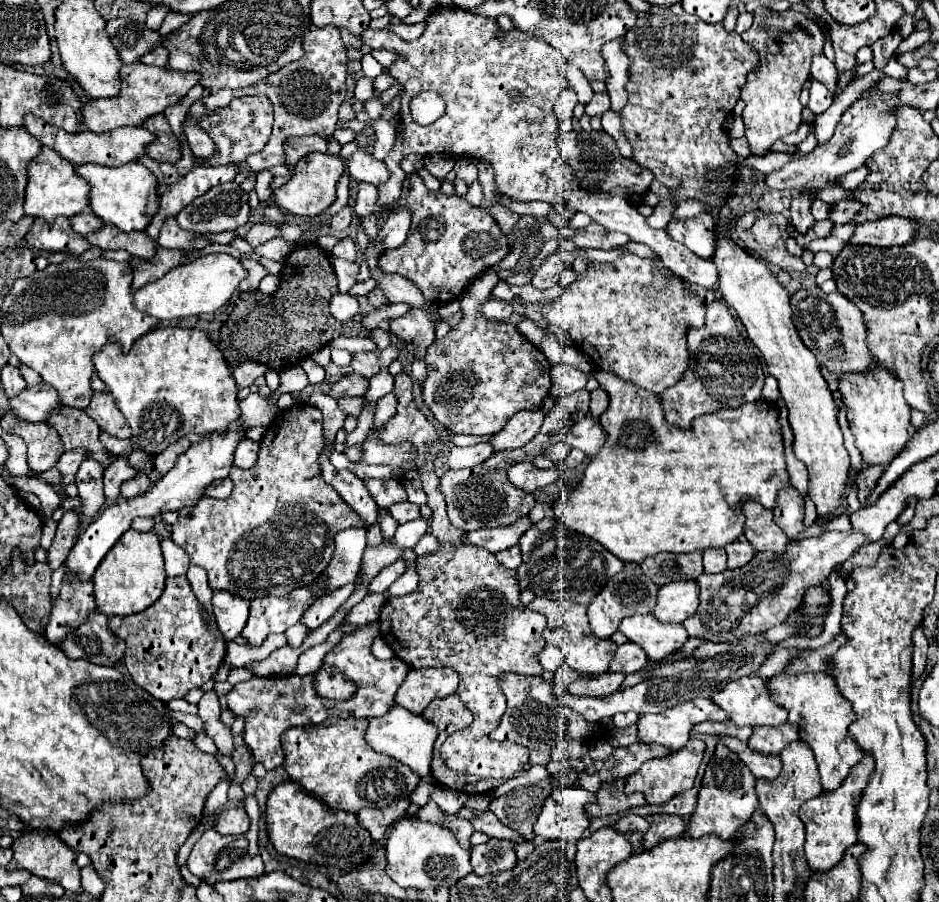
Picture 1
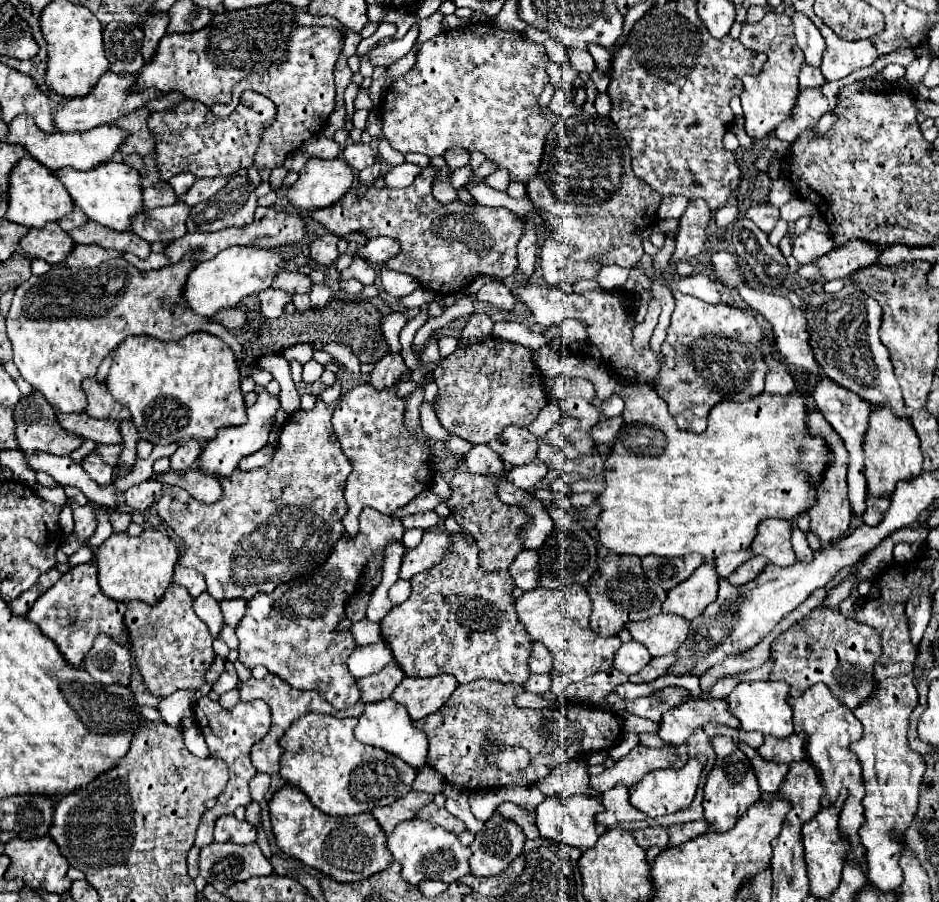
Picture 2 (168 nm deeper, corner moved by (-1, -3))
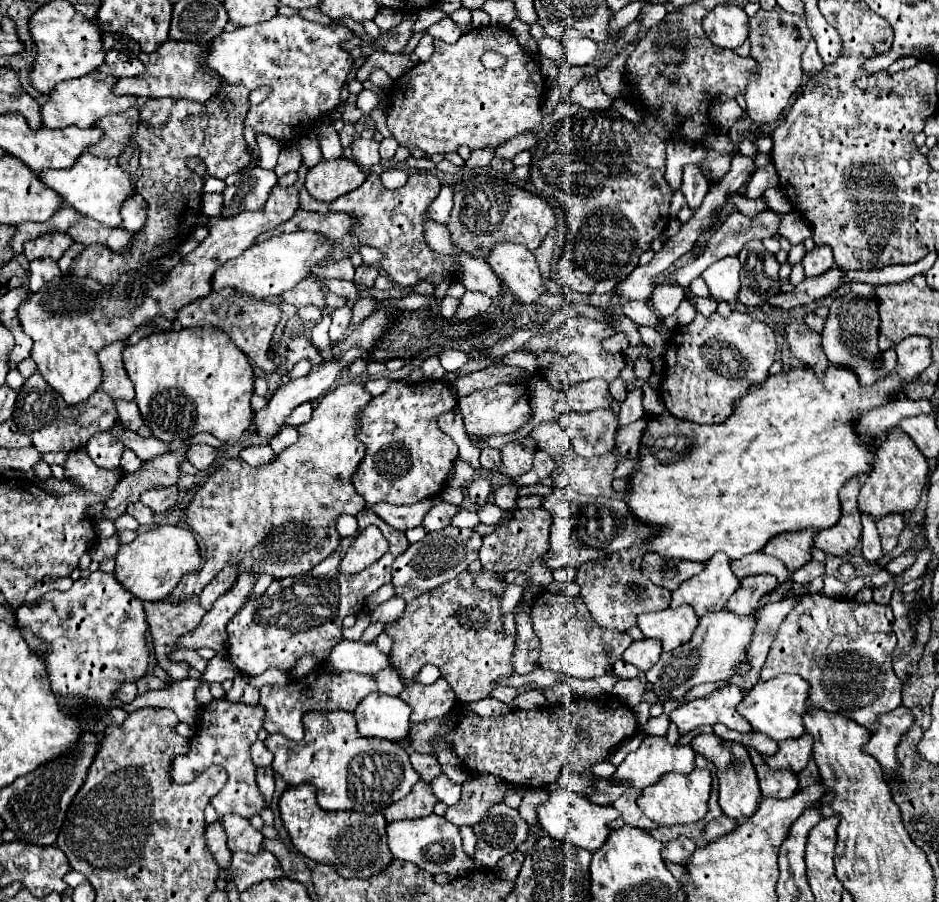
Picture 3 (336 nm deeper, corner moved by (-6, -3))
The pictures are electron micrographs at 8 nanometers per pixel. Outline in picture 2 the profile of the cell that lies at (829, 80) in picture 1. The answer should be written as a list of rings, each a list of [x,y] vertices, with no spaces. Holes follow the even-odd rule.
[[[796,13],[792,17],[792,23],[794,23],[794,31],[796,31],[796,43],[802,49],[802,53],[806,55],[806,63],[812,67],[820,67],[826,45],[822,41],[822,35],[818,33],[818,27],[802,13]]]

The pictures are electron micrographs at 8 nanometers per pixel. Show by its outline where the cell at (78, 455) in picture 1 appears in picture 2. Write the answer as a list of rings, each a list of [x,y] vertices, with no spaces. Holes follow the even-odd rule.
[[[98,445],[92,453],[98,453],[102,459],[106,459],[106,463],[110,467],[114,467],[118,461],[118,455],[120,455],[120,445]]]

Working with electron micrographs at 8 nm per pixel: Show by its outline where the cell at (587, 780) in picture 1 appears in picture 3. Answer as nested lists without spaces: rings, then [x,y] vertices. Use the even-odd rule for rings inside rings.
[[[645,737],[641,747],[625,757],[615,777],[631,781],[633,787],[645,789],[655,785],[661,775],[677,771],[691,773],[695,769],[695,751],[691,745],[671,745],[665,737]]]

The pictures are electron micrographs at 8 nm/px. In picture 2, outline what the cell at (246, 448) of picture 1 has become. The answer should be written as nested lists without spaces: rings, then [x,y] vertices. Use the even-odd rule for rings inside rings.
[[[266,445],[266,447],[262,447],[260,451],[244,457],[244,459],[240,461],[240,469],[242,469],[242,471],[250,471],[250,469],[256,469],[256,467],[264,467],[266,463],[270,463],[272,453],[274,453],[274,447],[272,447],[272,445]]]

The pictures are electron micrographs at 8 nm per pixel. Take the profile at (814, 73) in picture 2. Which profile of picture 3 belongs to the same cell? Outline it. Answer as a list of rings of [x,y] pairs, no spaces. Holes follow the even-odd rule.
[[[811,39],[811,41],[807,43],[807,49],[803,51],[803,71],[805,71],[809,77],[815,77],[823,67],[825,67],[825,63],[823,63],[823,59],[821,59],[819,53],[817,53],[815,41]]]

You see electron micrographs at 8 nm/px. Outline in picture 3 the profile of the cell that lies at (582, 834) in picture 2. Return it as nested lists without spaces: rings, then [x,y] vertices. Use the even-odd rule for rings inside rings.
[[[555,791],[549,801],[545,805],[541,805],[537,809],[539,815],[539,823],[541,827],[555,839],[559,841],[569,841],[577,847],[583,847],[591,853],[595,853],[607,839],[609,835],[609,823],[617,817],[621,817],[619,811],[615,811],[613,807],[605,807],[605,805],[597,805],[593,801],[589,801],[587,797],[581,797],[573,791]]]

